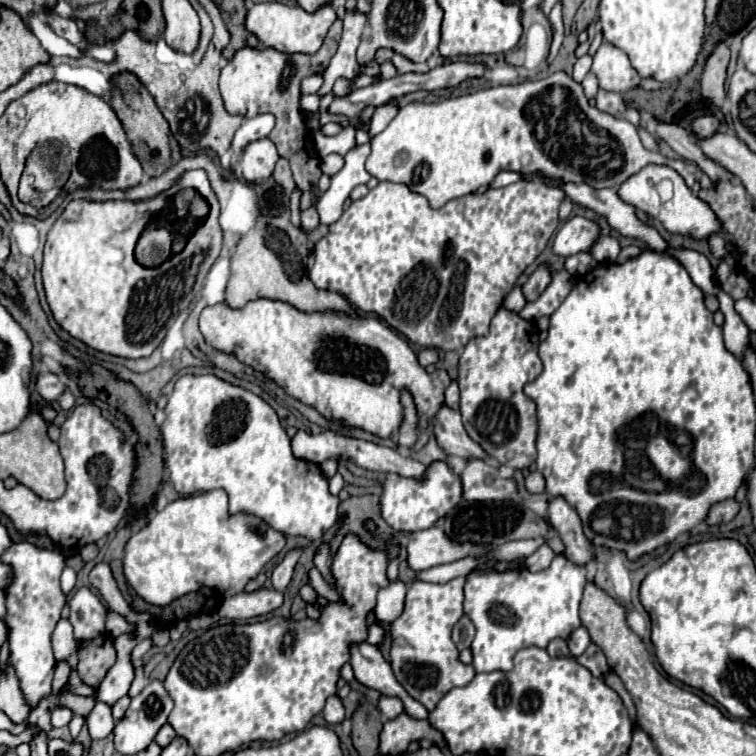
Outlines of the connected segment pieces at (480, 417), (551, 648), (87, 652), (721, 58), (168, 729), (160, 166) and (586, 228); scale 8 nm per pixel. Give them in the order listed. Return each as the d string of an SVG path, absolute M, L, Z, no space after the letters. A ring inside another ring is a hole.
M500 307L492 319L490 333L486 337L474 337L460 355L458 387L460 387L460 413L468 435L480 443L490 457L498 463L506 463L514 469L528 469L536 459L536 405L524 395L524 385L534 381L542 373L542 361L538 357L538 329L534 323L522 319L516 311Z
M554 639L554 641L546 647L546 651L548 651L548 655L550 655L552 659L572 657L572 653L570 653L570 649L568 649L568 643L566 643L564 639Z
M102 635L92 641L82 641L78 675L84 683L96 687L114 661L116 661L116 651L114 651L112 637Z
M720 41L710 57L706 59L704 73L702 73L702 95L710 99L716 107L722 107L726 101L726 91L724 91L724 79L726 79L726 67L730 59L730 49L724 41Z
M164 725L160 731L158 731L158 735L156 735L156 743L160 745L160 747L166 747L166 745L170 745L172 741L174 741L174 737L176 737L176 731L172 729L172 725Z
M122 73L122 75L116 75L112 79L112 109L116 111L124 131L128 135L132 151L138 157L138 161L140 161L140 165L148 177L162 175L172 165L182 161L180 147L178 147L176 139L172 137L166 119L162 117L152 95L146 91L146 87L134 75Z
M572 217L566 225L558 231L554 239L554 253L570 257L580 251L590 251L594 243L600 239L600 225L586 217Z

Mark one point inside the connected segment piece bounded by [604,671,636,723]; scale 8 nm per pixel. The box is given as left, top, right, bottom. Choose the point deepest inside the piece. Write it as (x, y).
(612, 680)

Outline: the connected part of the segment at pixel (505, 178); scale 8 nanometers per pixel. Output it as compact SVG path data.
M502 171L496 175L496 179L492 181L490 187L504 187L504 185L510 185L510 183L516 183L522 179L522 173L514 173L514 171Z

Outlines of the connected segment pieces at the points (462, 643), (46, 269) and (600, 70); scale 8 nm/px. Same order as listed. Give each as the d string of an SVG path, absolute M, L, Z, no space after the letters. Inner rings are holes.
M462 615L460 621L454 625L454 631L452 631L452 639L456 643L456 647L462 651L462 649L468 649L472 645L472 639L476 635L476 629L474 629L474 623Z
M202 169L188 171L182 175L180 183L168 189L166 193L154 197L152 201L144 203L128 203L128 201L106 201L106 203L92 203L92 201L72 201L68 203L66 211L58 217L52 231L48 233L46 247L44 247L44 265L42 265L42 279L46 289L46 299L50 305L50 311L56 319L56 323L68 331L74 339L82 341L84 345L116 355L126 359L140 359L150 357L152 351L160 345L166 331L172 327L176 317L190 305L190 301L198 295L204 275L216 261L222 245L222 231L218 227L218 213L220 205L216 195L210 189L208 177ZM194 189L200 193L200 197L206 197L206 203L210 205L210 213L206 215L206 221L202 225L194 225L192 235L188 237L184 249L176 255L172 255L168 261L164 261L158 267L142 267L134 257L136 241L140 239L142 231L146 229L148 221L154 215L164 215L176 197L178 191Z
M610 43L600 45L590 71L598 77L602 89L614 93L624 93L634 87L640 87L642 81L638 71L630 65L628 55Z

